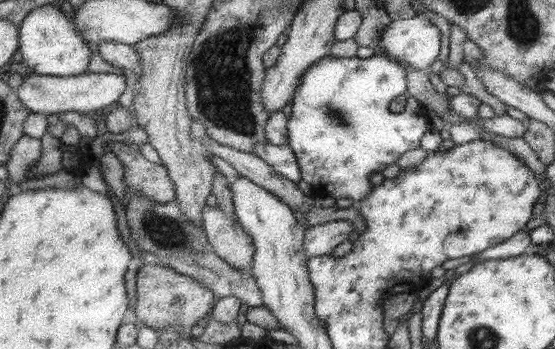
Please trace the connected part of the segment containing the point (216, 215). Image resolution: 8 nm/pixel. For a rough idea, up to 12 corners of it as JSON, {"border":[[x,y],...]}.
{"border":[[215,206],[200,210],[210,250],[249,271],[255,246]]}

